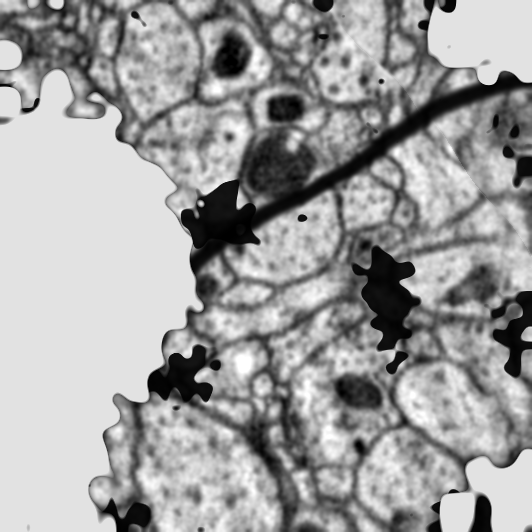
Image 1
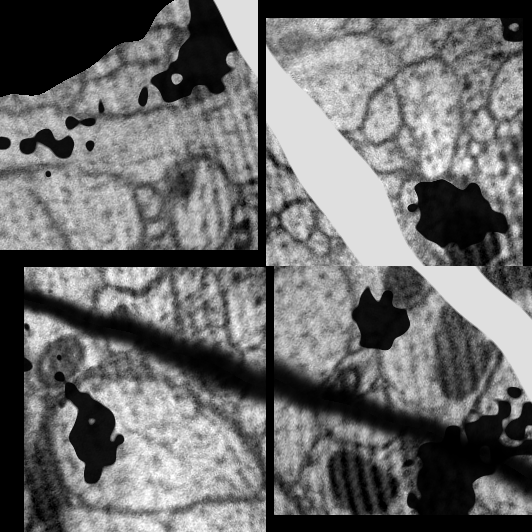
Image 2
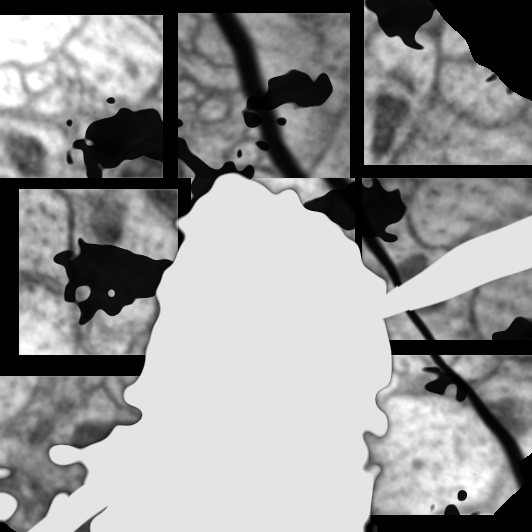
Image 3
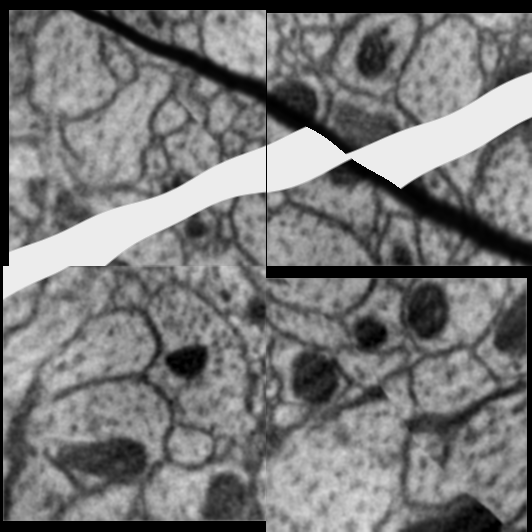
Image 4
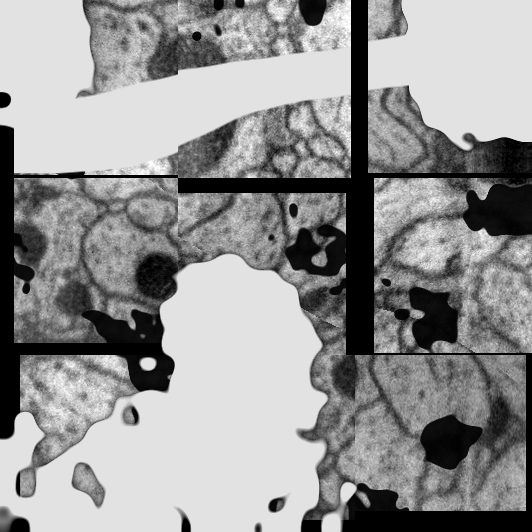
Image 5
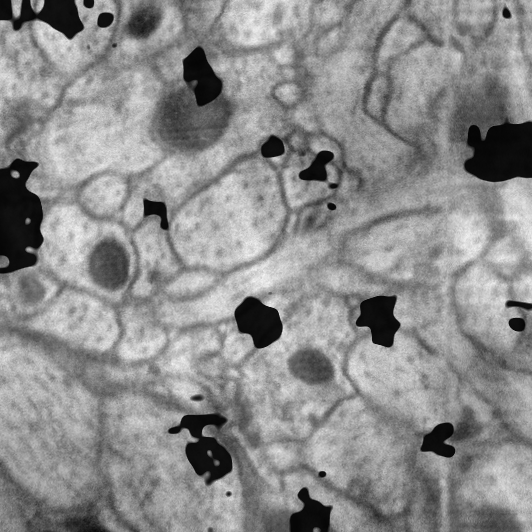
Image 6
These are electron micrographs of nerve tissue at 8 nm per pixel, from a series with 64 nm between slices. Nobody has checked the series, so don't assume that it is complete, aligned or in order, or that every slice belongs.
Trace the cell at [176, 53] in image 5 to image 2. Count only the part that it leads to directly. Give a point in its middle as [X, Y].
[386, 277]

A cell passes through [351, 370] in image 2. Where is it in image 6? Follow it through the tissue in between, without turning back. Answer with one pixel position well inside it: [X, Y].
[136, 210]

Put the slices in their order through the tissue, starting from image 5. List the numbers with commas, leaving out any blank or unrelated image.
5, 6, 1, 3, 4, 2

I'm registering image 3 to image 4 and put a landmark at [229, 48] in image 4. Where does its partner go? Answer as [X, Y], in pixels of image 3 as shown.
[141, 54]

